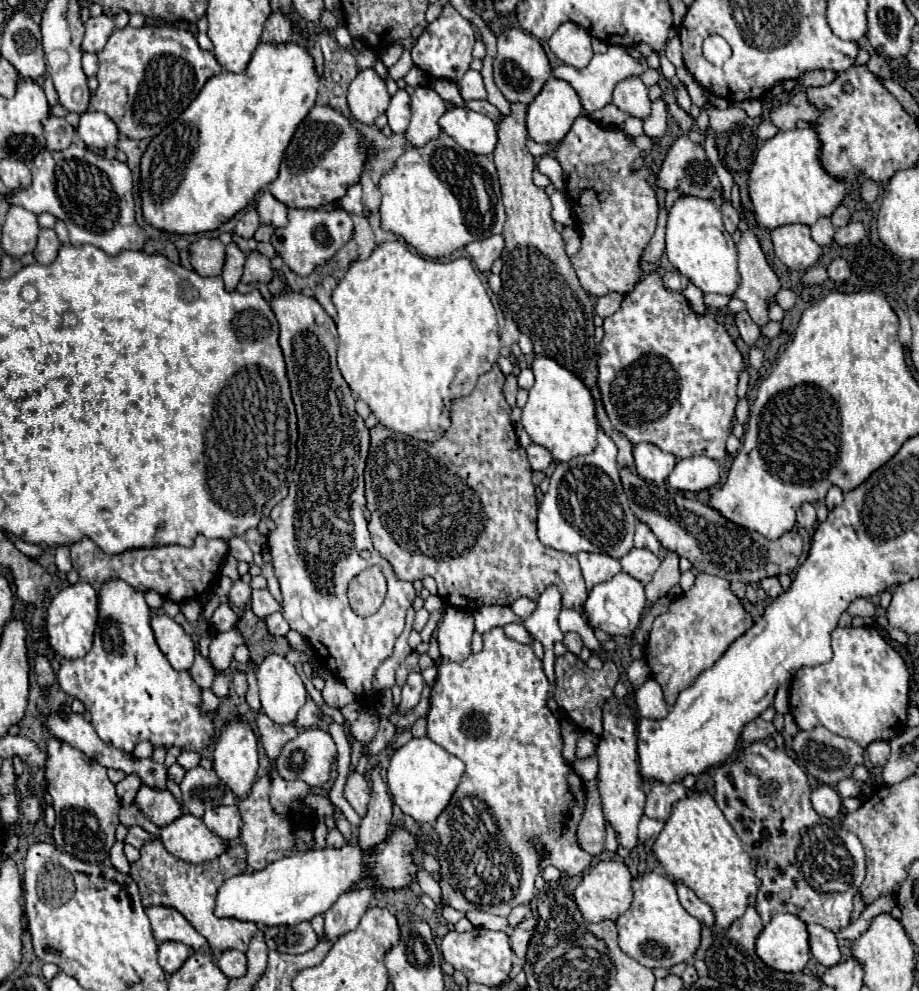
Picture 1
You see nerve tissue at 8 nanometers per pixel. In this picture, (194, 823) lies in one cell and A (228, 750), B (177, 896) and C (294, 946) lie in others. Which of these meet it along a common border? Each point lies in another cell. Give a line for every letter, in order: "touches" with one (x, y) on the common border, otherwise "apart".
A: apart
B: touches (183, 859)
C: apart

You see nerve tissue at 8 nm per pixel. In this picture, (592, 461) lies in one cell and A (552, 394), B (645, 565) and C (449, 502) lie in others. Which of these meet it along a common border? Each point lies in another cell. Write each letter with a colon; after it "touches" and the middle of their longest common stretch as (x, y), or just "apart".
A: touches (584, 455)
B: touches (626, 554)
C: touches (540, 539)

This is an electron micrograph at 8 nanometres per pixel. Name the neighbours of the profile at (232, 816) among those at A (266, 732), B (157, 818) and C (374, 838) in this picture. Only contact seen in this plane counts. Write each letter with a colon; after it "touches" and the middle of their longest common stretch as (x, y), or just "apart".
A: apart
B: apart
C: apart

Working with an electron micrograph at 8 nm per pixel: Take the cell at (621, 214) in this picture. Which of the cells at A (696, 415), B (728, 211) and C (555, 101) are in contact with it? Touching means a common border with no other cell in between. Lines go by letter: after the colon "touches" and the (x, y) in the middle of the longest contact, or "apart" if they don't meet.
A: touches (635, 283)
B: apart
C: touches (569, 129)

